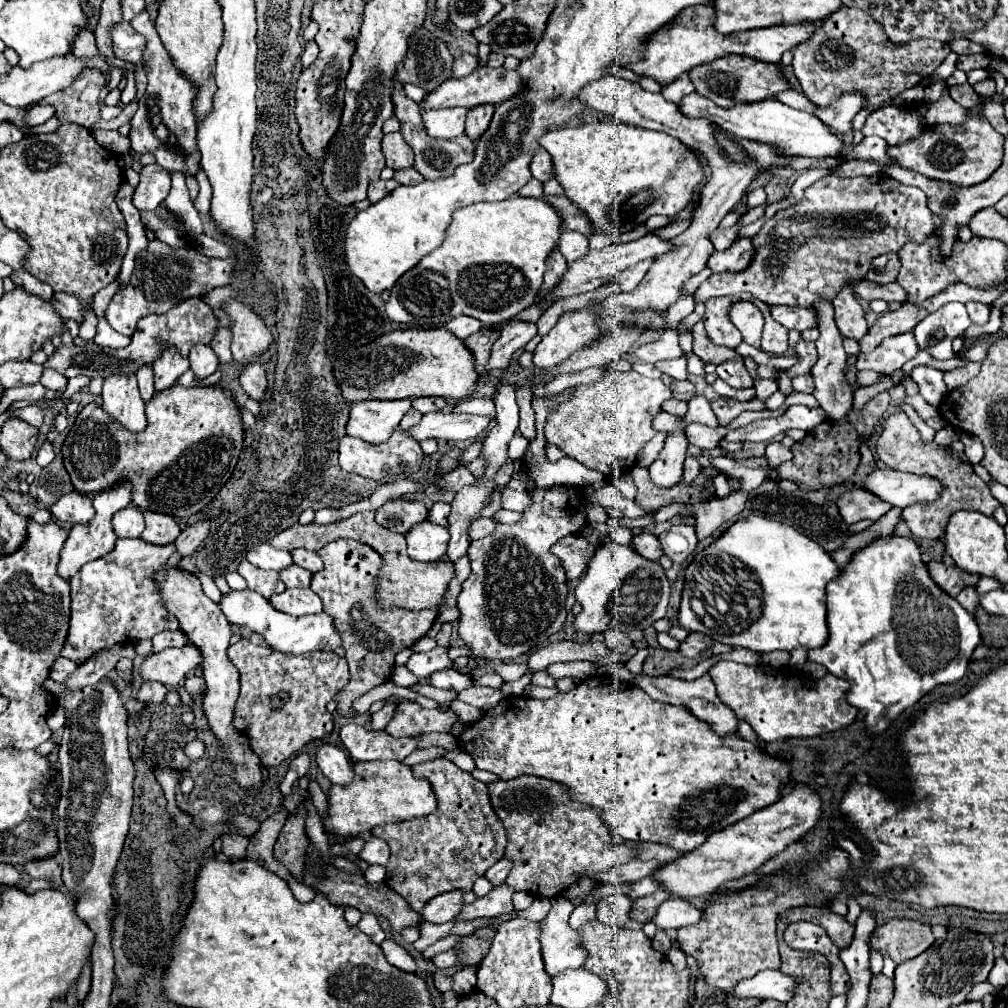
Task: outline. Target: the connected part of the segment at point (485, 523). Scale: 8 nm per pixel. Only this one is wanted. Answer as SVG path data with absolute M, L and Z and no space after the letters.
M478 518L478 520L472 522L472 528L468 528L468 538L472 538L472 540L484 538L484 534L492 534L494 532L494 526L496 526L494 520Z

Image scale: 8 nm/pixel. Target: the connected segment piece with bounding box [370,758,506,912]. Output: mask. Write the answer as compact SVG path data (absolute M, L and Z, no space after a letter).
M436 758L430 762L414 764L412 774L416 774L418 778L426 778L430 782L430 786L436 794L436 800L438 800L438 810L434 810L432 814L428 814L424 818L412 818L412 820L404 820L404 822L396 822L396 824L376 826L376 830L372 830L370 834L376 838L382 838L390 846L390 860L384 866L386 868L386 886L390 890L394 890L396 894L400 894L412 910L420 912L422 906L438 894L444 894L448 890L470 892L476 878L480 878L484 874L484 870L494 866L504 856L506 830L490 806L486 784L474 780L468 772L460 770L450 760Z

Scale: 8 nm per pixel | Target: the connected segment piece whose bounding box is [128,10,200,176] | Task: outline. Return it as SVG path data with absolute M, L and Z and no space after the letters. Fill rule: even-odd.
M140 12L130 20L132 28L146 36L146 74L148 74L148 88L144 98L138 100L138 112L134 114L130 126L130 148L136 154L150 152L156 158L156 164L168 172L182 172L196 176L200 170L200 152L196 150L196 114L194 114L194 98L198 88L174 66L170 54L164 50L154 24L148 18L148 12ZM164 126L168 130L166 136L158 136L158 128Z

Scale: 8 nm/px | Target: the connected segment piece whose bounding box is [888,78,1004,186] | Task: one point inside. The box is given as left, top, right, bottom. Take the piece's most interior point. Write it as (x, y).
(967, 154)

